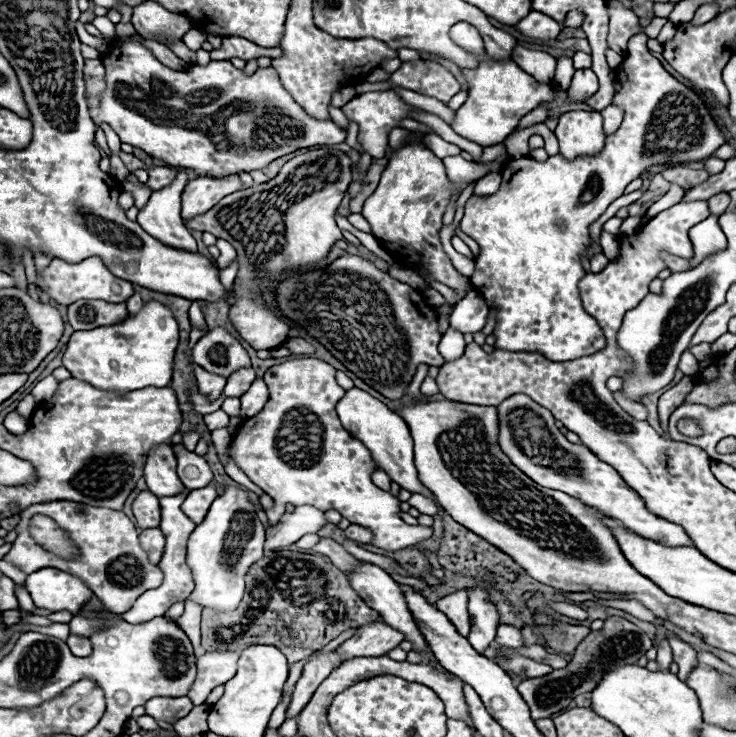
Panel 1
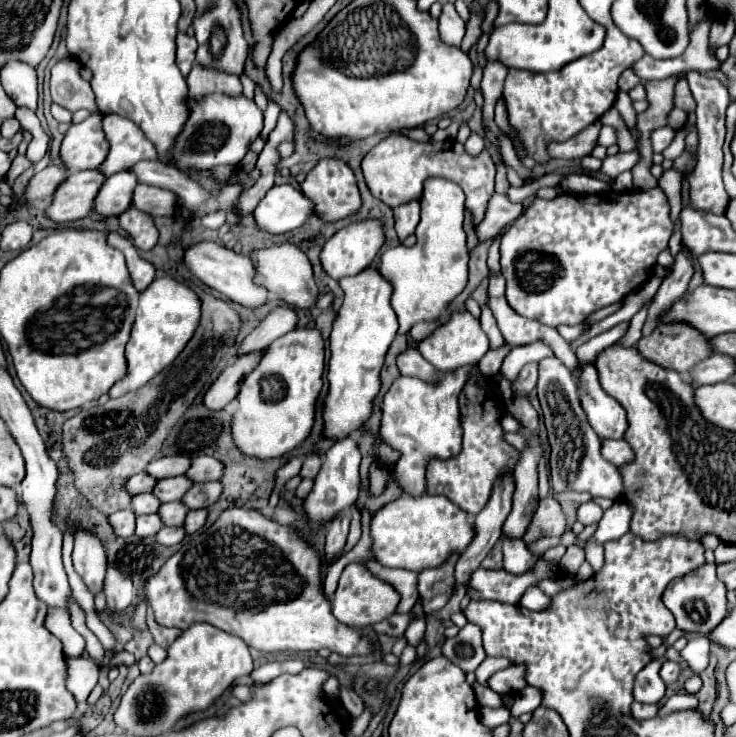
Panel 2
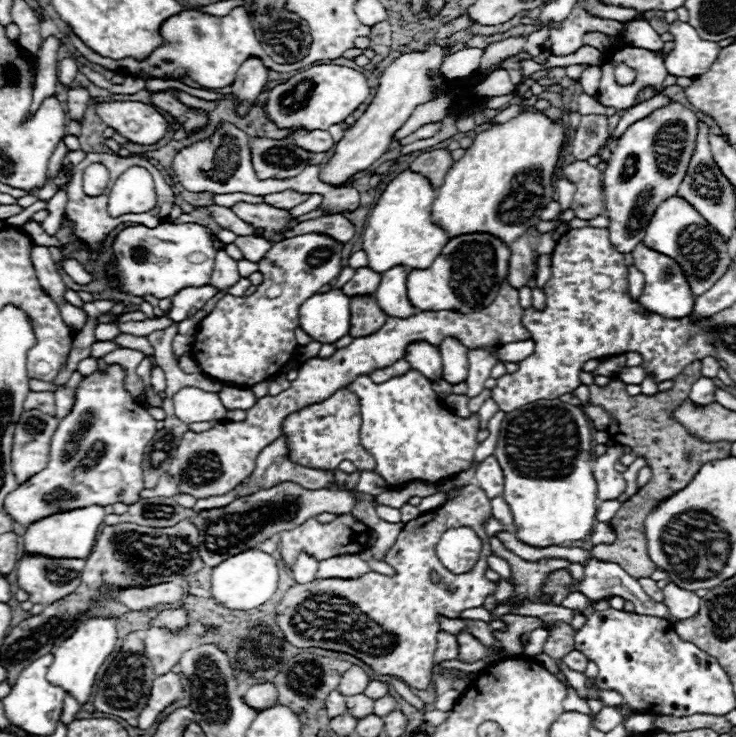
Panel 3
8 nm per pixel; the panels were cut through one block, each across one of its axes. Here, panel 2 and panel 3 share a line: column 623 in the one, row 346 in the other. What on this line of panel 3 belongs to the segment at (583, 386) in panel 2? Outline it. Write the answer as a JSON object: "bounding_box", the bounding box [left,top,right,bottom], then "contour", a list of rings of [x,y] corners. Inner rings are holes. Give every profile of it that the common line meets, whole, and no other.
{"bounding_box":[404,342,442,380],"contour":[[[412,342],[406,348],[404,360],[410,362],[412,368],[420,370],[428,380],[436,380],[442,376],[442,360],[440,350],[428,342]]]}

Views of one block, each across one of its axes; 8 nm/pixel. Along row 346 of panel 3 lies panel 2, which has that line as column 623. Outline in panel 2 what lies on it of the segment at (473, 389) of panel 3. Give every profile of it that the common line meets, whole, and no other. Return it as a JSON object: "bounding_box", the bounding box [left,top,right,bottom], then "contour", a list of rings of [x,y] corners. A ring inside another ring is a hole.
{"bounding_box":[536,358,624,500],"contour":[[[544,358],[540,362],[540,376],[536,384],[538,400],[542,406],[544,424],[548,430],[550,442],[550,480],[554,492],[576,490],[576,492],[590,492],[592,496],[620,500],[624,486],[620,468],[600,456],[602,440],[588,424],[588,418],[580,406],[580,396],[576,388],[576,380],[560,360]]]}

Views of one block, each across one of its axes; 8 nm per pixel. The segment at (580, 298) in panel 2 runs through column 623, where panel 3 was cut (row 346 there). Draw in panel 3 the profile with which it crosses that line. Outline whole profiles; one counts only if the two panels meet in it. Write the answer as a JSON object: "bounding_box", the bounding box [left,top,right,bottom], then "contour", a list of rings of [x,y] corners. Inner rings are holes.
{"bounding_box":[190,234,342,386],"contour":[[[302,234],[276,242],[258,262],[262,284],[256,292],[242,298],[230,294],[222,296],[214,310],[200,322],[190,350],[190,356],[198,362],[200,370],[220,382],[248,386],[282,372],[298,350],[294,336],[294,330],[300,326],[298,308],[340,274],[340,254],[342,244],[322,234]],[[274,284],[282,288],[282,294],[278,298],[268,298],[266,290]]]}

